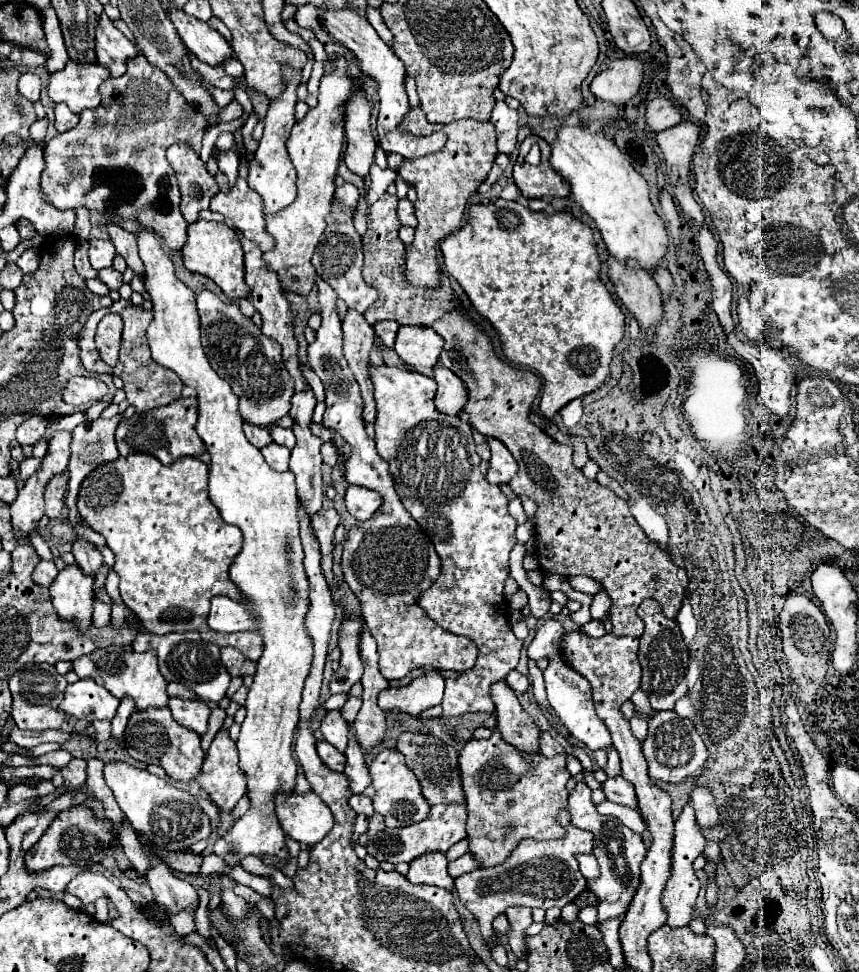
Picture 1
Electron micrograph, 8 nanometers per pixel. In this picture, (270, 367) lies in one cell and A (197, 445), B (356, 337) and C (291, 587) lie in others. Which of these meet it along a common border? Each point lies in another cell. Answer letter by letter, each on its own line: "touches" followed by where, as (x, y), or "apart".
A: apart
B: apart
C: touches (209, 362)

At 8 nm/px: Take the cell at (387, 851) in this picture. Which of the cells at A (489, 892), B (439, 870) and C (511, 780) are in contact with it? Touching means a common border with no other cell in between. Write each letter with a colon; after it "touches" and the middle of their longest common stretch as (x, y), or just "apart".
A: apart
B: touches (426, 855)
C: touches (466, 819)

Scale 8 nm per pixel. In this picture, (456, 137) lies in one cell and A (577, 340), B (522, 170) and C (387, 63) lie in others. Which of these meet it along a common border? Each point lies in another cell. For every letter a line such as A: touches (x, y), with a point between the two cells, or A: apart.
A: touches (454, 231)
B: apart
C: touches (422, 135)

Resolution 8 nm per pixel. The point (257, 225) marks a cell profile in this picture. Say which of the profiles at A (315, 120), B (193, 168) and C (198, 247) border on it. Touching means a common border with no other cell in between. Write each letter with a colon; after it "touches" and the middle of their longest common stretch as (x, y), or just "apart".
A: touches (268, 233)
B: touches (211, 198)
C: touches (230, 225)

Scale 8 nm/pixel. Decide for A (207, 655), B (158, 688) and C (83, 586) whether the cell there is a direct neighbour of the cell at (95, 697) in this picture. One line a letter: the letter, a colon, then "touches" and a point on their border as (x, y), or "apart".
A: apart
B: touches (103, 687)
C: apart

